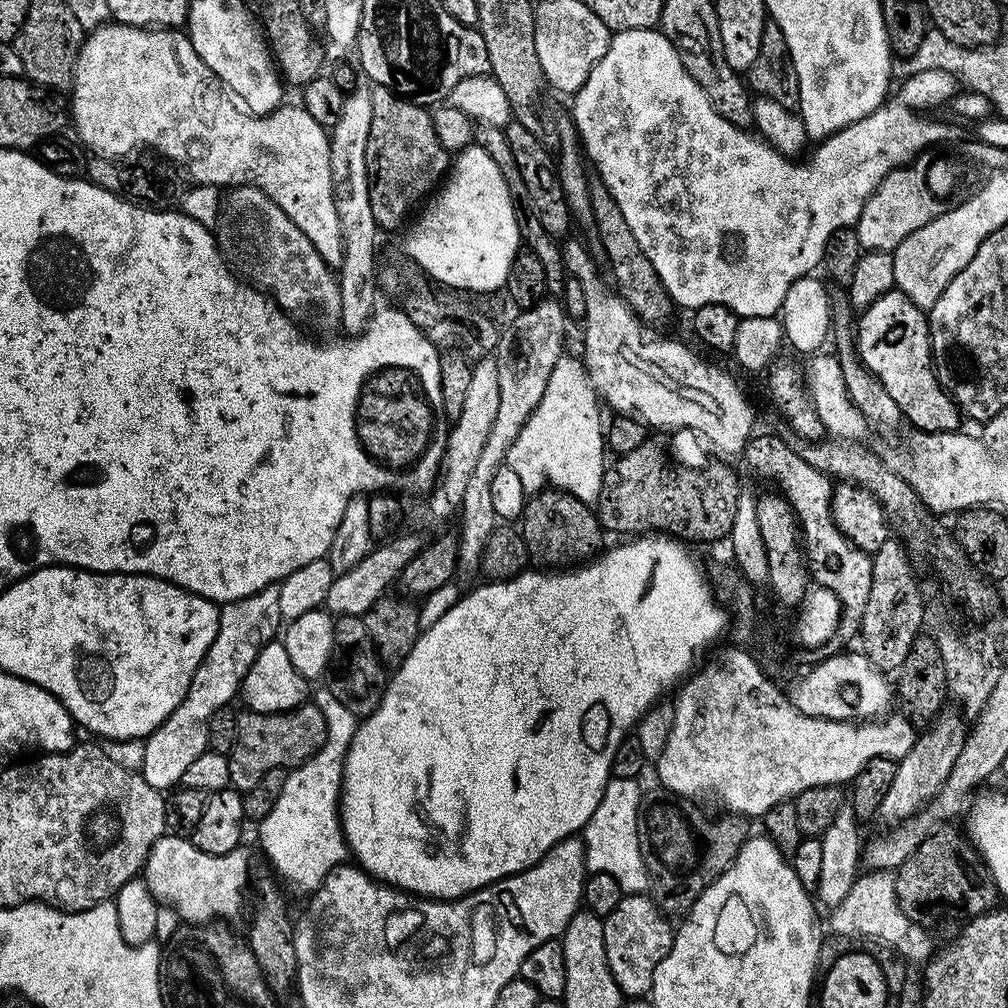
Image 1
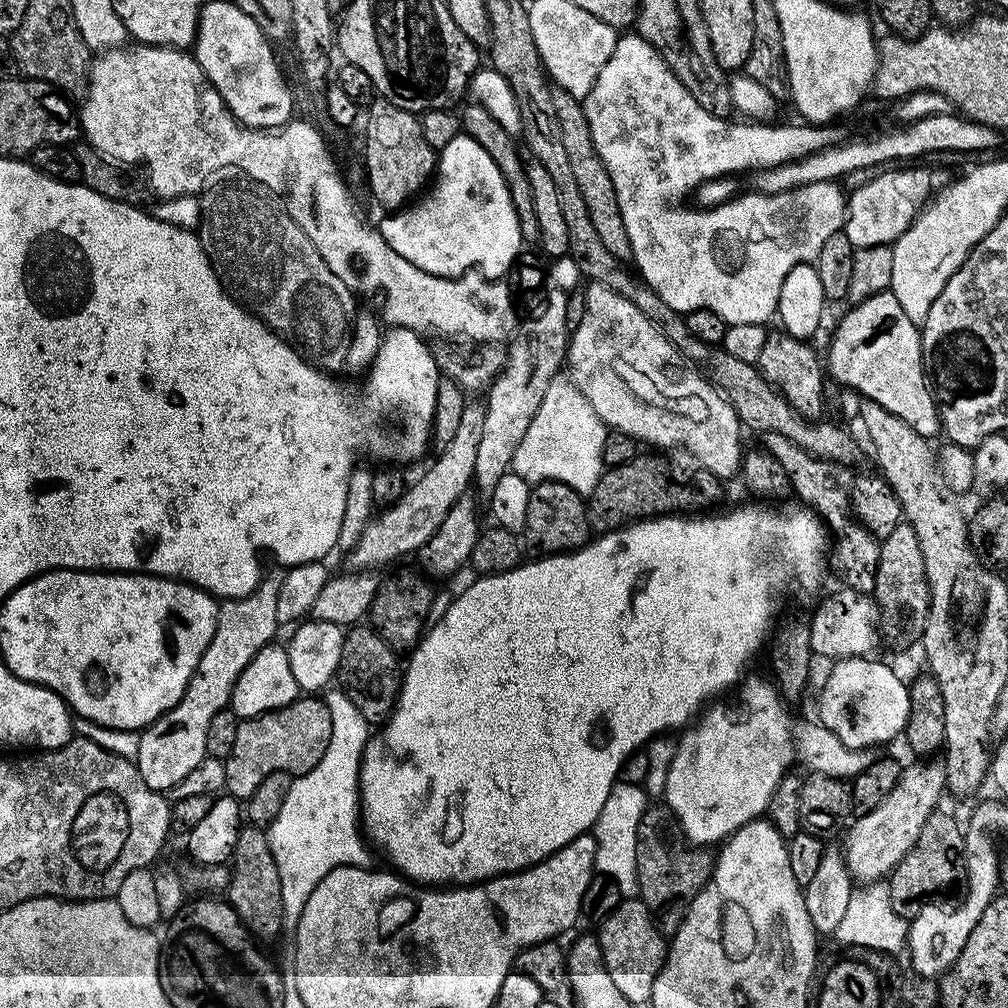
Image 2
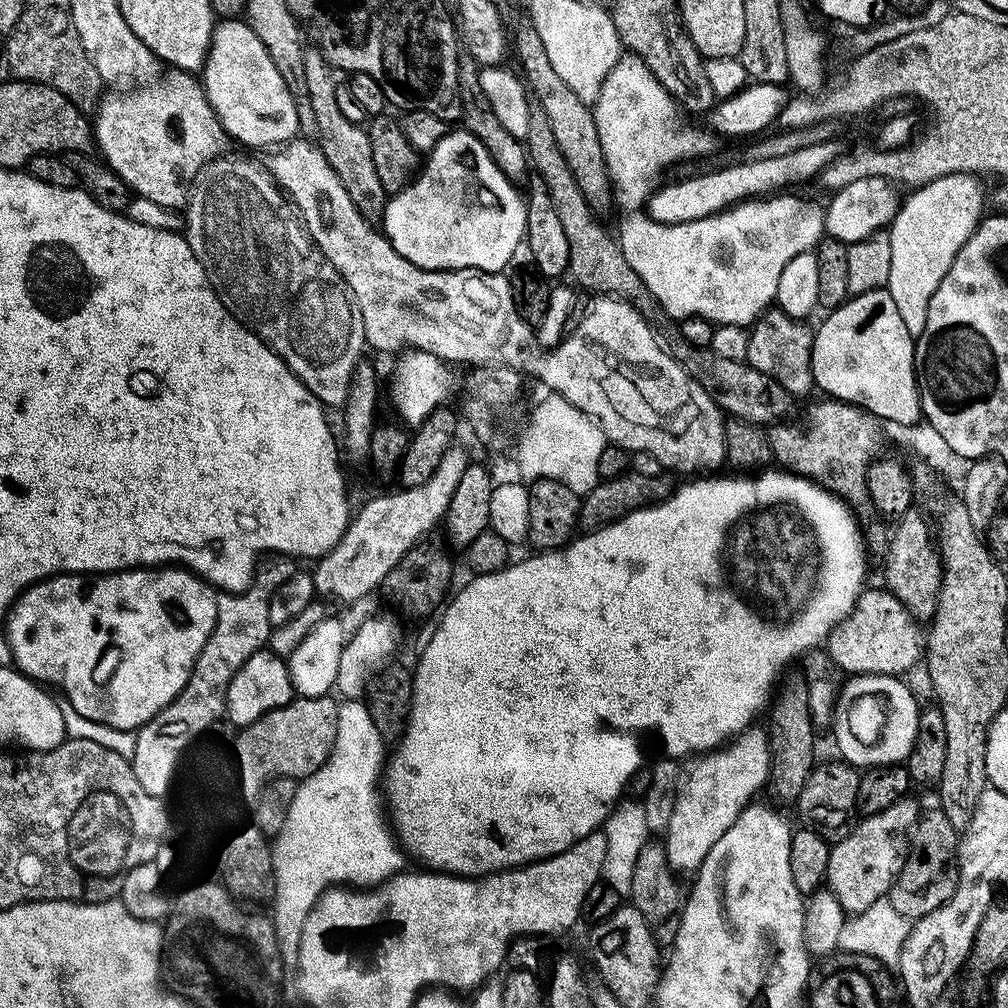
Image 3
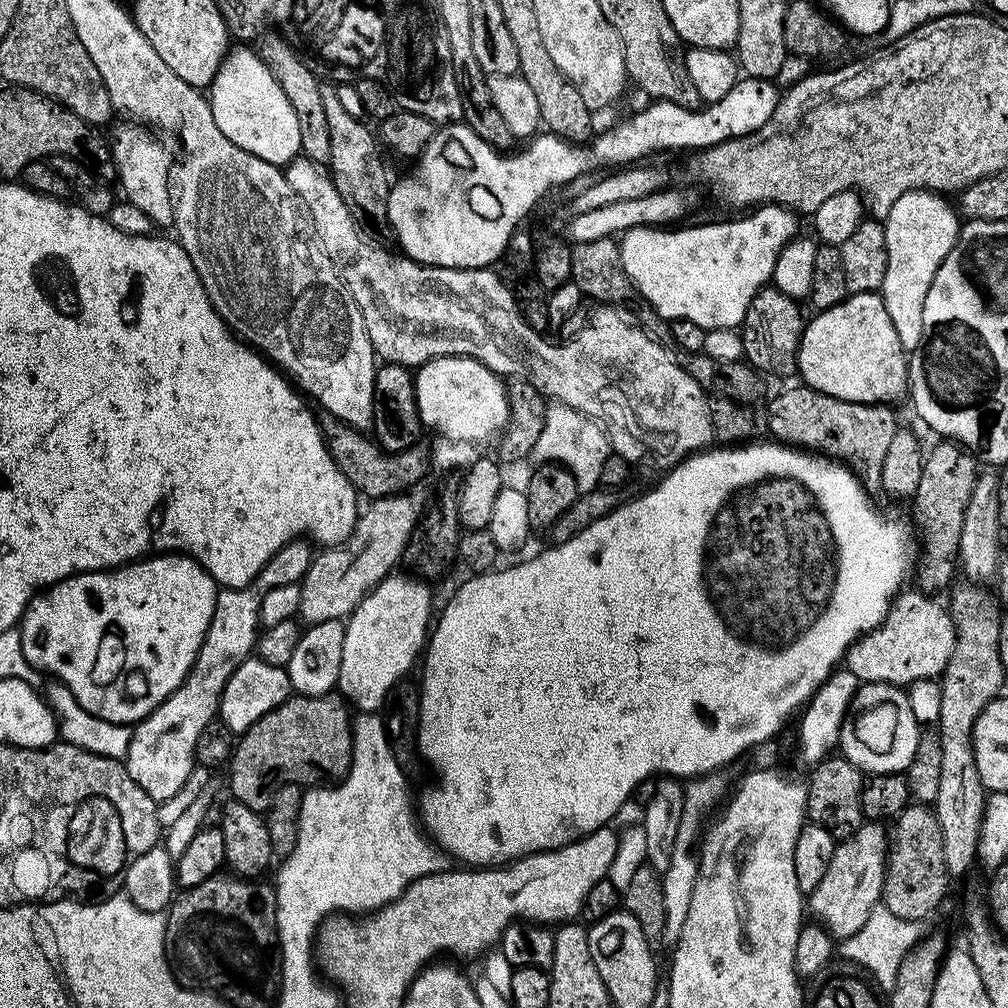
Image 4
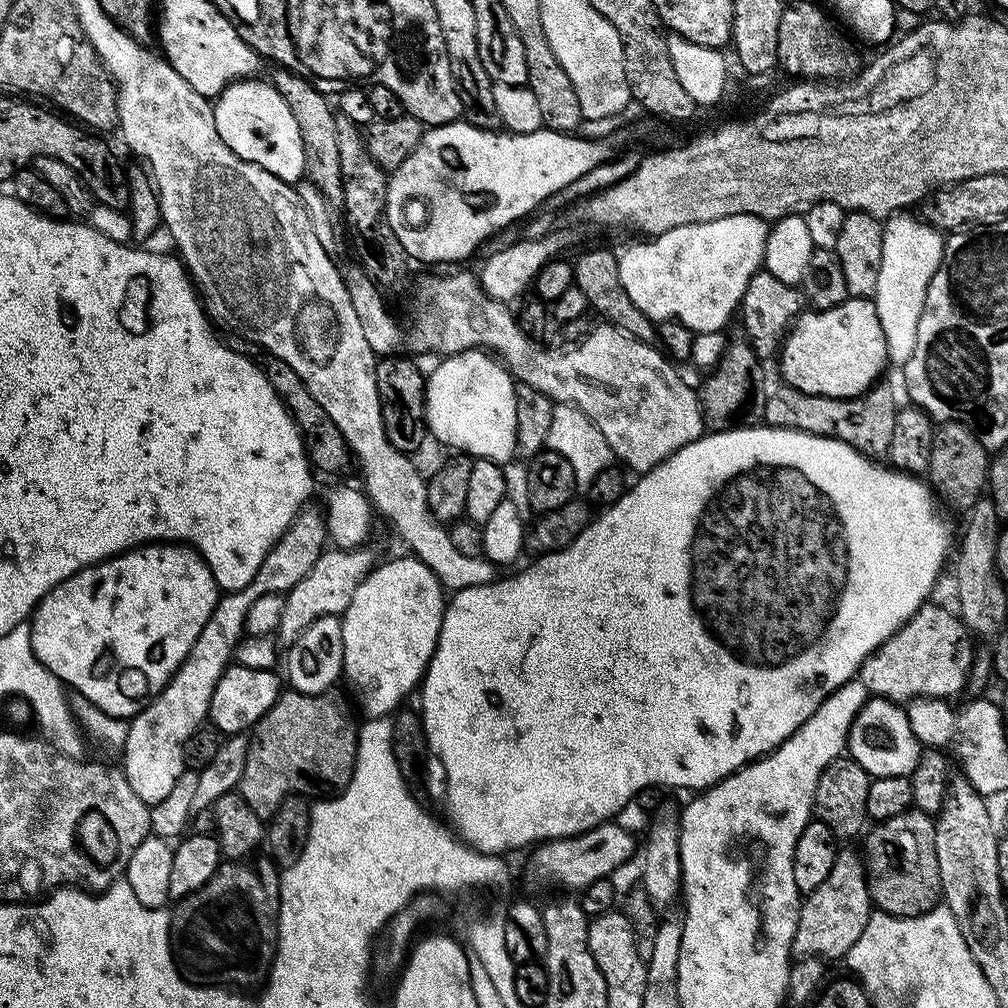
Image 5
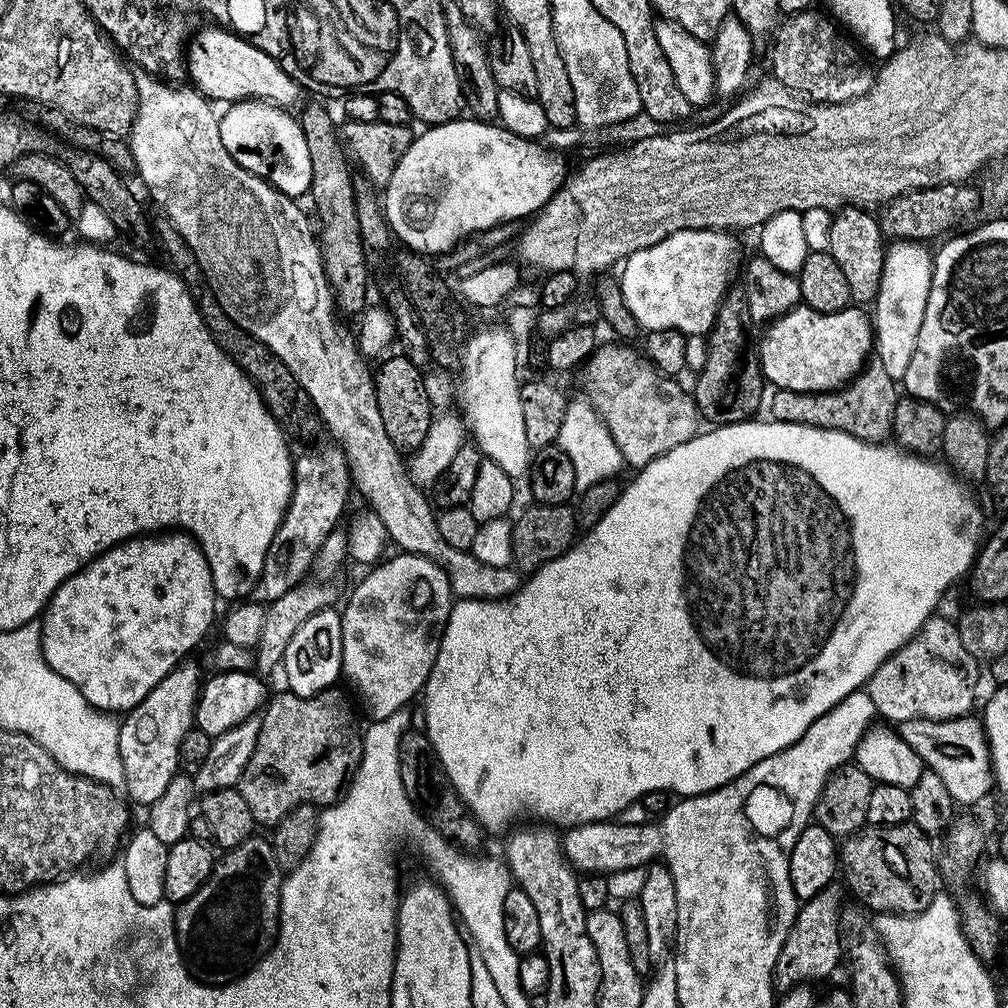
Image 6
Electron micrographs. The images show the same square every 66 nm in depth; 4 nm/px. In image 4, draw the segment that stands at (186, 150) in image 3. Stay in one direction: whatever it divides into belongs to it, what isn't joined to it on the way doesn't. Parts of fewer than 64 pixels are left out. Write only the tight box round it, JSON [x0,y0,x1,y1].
[110,122,174,225]

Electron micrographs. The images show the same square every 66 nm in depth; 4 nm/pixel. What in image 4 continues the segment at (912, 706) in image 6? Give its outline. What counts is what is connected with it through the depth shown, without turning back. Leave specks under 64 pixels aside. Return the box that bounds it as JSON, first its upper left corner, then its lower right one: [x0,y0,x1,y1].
[846,590,956,686]

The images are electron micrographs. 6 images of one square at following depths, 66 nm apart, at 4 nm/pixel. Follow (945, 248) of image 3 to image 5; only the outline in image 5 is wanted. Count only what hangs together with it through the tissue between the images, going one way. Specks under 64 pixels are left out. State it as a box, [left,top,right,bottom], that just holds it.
[874,214,946,366]

